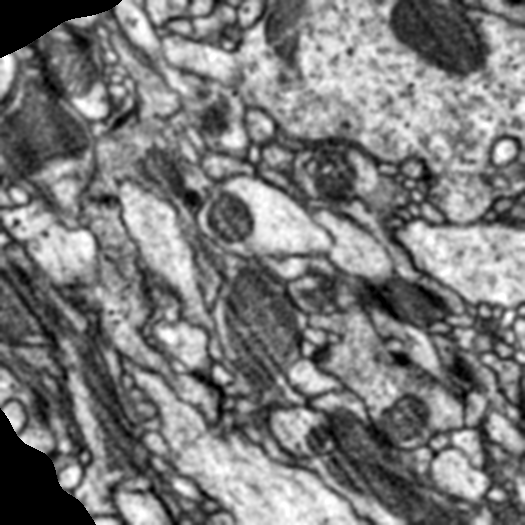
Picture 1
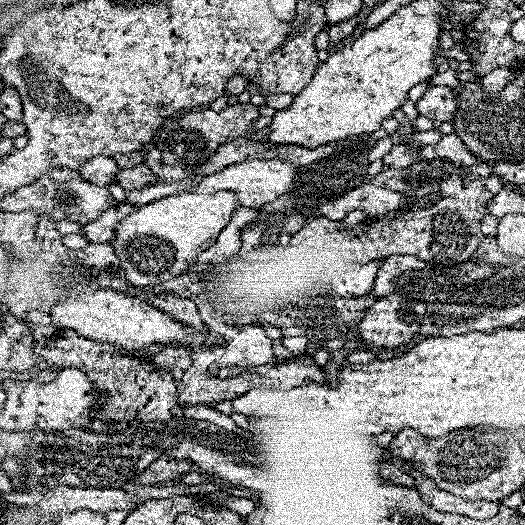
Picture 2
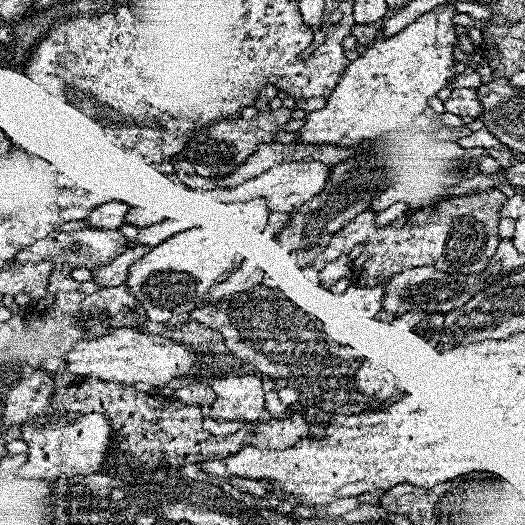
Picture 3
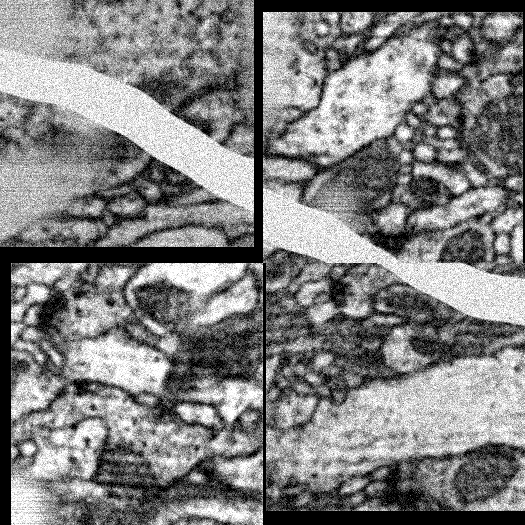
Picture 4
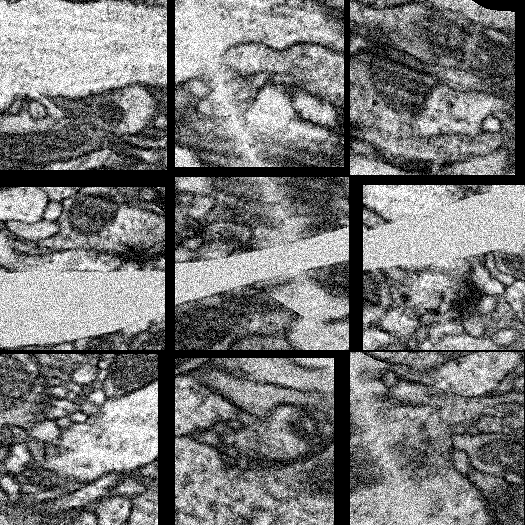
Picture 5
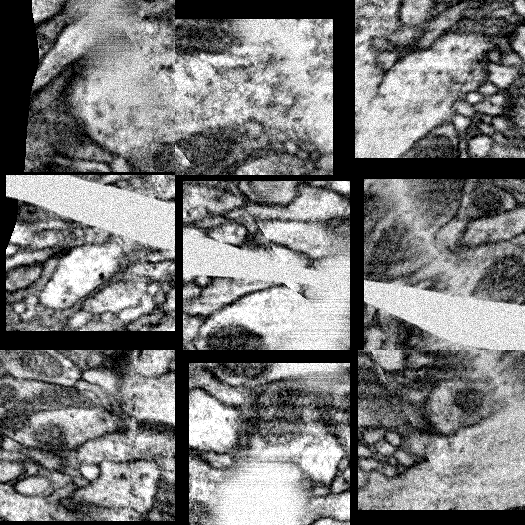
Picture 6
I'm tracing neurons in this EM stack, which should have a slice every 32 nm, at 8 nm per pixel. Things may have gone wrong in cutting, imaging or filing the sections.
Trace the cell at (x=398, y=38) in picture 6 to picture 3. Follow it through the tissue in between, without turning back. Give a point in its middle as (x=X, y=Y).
(x=365, y=35)

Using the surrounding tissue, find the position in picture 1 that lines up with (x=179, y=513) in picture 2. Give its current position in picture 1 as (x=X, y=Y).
(x=17, y=400)

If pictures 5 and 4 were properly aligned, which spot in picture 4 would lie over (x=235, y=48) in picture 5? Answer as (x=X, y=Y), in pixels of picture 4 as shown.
(x=305, y=417)

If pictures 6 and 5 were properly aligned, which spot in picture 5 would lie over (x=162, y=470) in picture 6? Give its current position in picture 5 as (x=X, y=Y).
(x=414, y=124)

